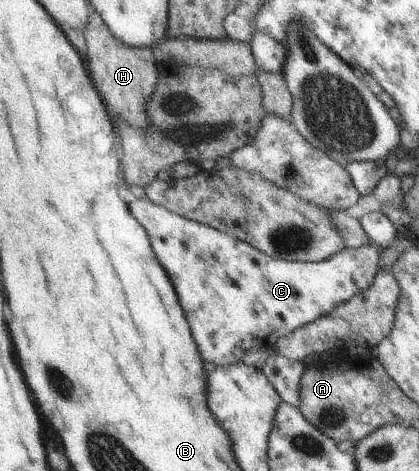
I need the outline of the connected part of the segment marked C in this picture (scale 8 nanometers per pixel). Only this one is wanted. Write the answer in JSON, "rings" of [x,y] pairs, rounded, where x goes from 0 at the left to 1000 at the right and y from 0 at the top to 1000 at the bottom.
{"rings":[[[358,418],[317,429],[317,456],[356,490],[365,507],[365,529],[375,533],[384,563],[401,575],[418,605],[432,652],[458,694],[489,766],[508,779],[547,779],[575,769],[597,737],[623,732],[654,741],[661,726],[716,694],[752,686],[785,669],[804,650],[831,641],[847,624],[881,614],[900,577],[916,563],[916,533],[959,497],[947,490],[933,465],[919,452],[881,452],[862,465],[883,516],[864,527],[823,527],[814,537],[768,556],[702,556],[683,548],[659,548],[625,535],[604,518],[580,512],[544,493],[530,493],[501,476],[480,473],[456,461],[432,456],[387,433],[375,433]]]}

